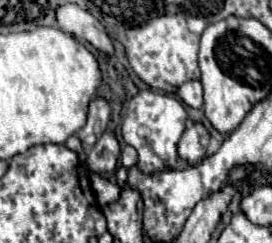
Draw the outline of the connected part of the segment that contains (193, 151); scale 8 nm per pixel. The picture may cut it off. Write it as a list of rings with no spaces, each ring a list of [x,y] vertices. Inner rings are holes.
[[[193,123],[191,127],[185,129],[185,133],[177,145],[177,153],[185,163],[195,165],[205,157],[207,145],[209,145],[207,129],[201,123]]]

